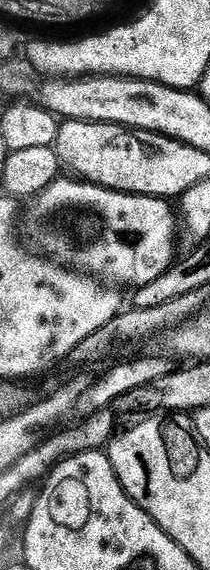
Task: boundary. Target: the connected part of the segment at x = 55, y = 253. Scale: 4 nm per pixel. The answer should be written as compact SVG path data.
M67 176L31 198L32 206L19 214L18 240L29 253L105 286L129 285L132 291L154 283L174 264L178 217L165 198L138 197L104 186L92 189L89 182Z

